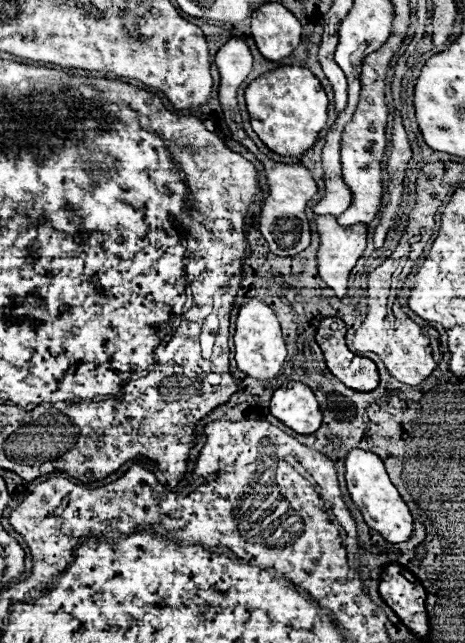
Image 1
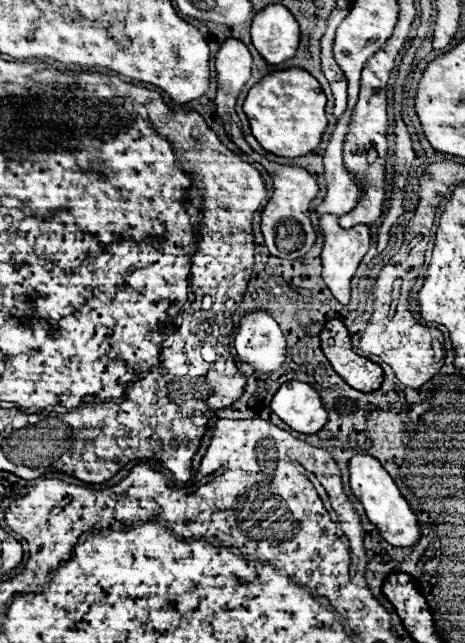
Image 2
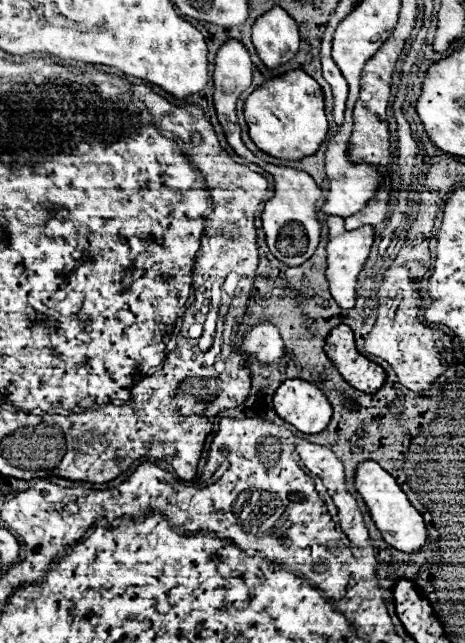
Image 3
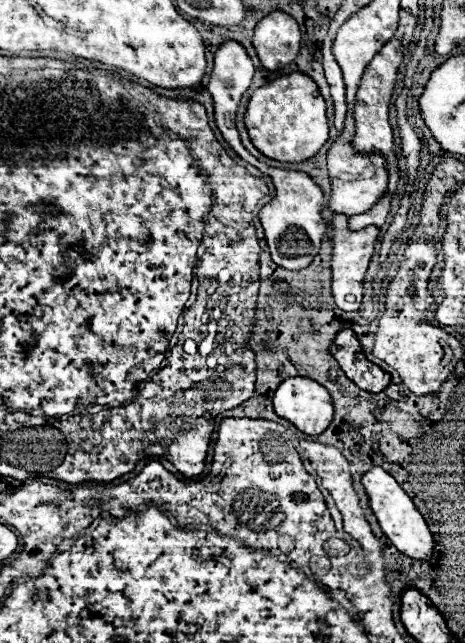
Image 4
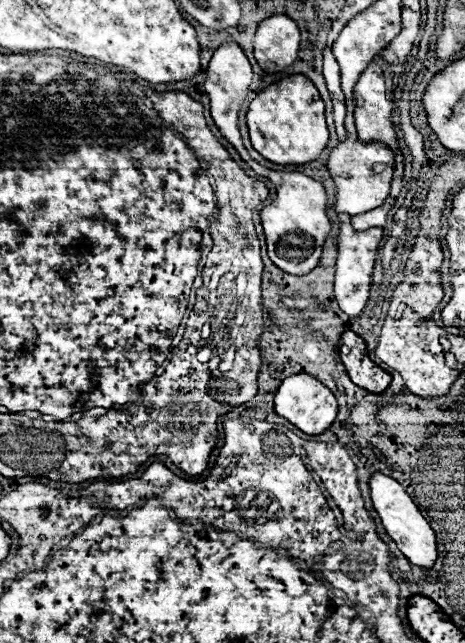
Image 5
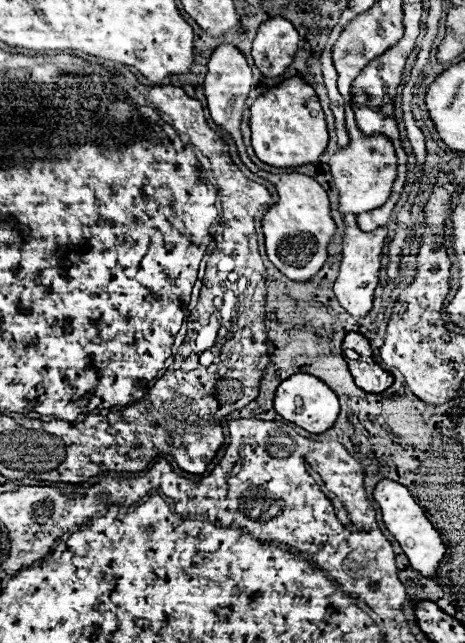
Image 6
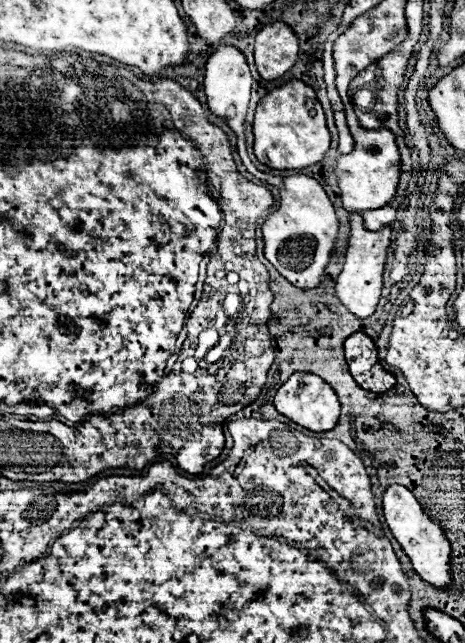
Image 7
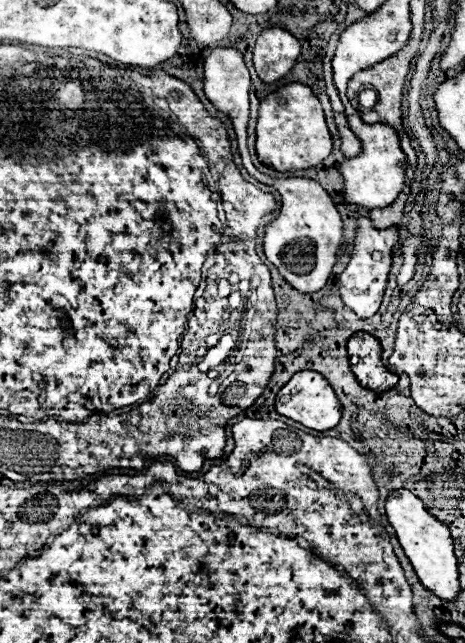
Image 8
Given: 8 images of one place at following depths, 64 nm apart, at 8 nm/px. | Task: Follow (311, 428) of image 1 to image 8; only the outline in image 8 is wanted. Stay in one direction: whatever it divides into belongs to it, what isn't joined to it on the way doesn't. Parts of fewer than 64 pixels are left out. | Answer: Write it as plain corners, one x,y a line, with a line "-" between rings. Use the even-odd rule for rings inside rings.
312,370
296,372
290,378
290,382
286,382
282,386
282,390
276,394
276,410
278,410
278,414
292,418
292,420
300,422
302,426
318,430
318,432
334,428
342,416
342,406
340,406
336,392
332,390
332,386
328,384
328,380
322,374
312,372

